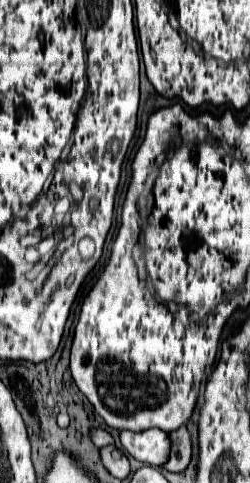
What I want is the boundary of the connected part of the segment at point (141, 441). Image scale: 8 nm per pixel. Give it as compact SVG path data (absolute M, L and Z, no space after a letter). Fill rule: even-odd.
M147 429L143 433L121 431L121 443L131 457L135 457L141 463L149 463L153 467L165 465L171 453L169 433L161 429Z

